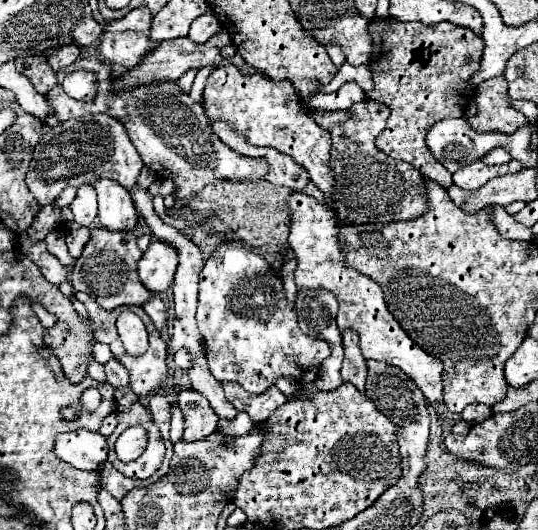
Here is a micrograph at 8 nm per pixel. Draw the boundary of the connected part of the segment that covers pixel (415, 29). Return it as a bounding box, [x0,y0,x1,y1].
[369,18,483,188]

